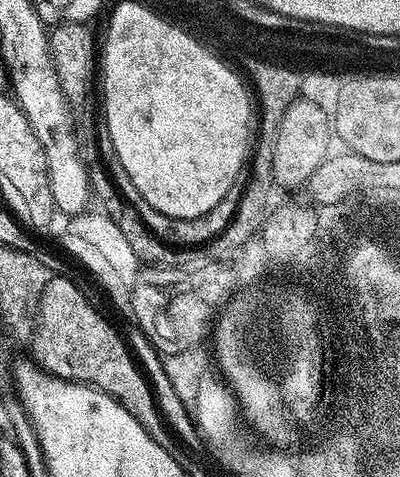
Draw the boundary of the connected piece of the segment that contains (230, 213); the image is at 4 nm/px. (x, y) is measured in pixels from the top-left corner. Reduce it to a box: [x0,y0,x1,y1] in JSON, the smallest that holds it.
[95,125,244,249]

